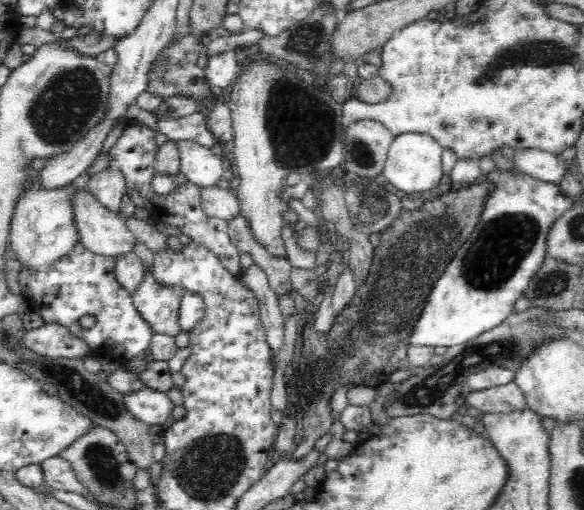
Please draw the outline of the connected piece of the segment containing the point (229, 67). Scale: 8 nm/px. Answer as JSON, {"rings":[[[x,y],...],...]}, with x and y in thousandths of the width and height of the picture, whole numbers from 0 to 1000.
{"rings":[[[404,98],[380,102],[356,112],[356,125],[348,137],[351,157],[363,169],[378,173],[380,182],[387,182],[406,155],[408,114]]]}

